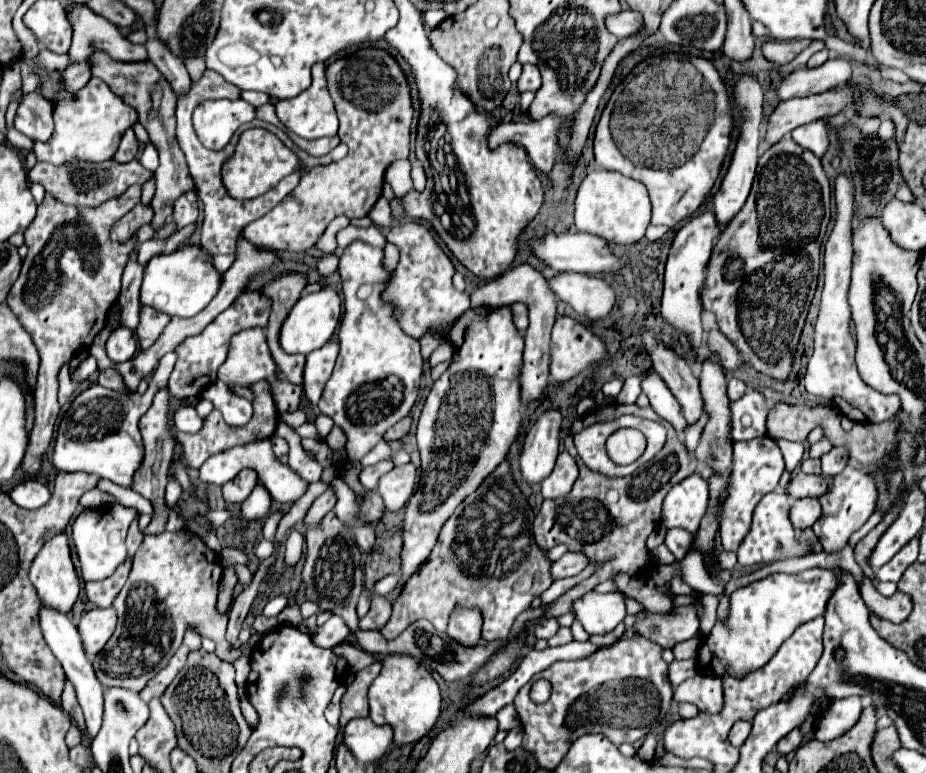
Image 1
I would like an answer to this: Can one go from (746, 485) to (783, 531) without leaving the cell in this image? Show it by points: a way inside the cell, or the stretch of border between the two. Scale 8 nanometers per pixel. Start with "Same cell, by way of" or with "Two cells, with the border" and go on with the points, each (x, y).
Two cells, with the border (736, 551), (739, 549), (743, 538), (749, 533), (752, 515), (757, 504), (769, 492), (779, 489)

